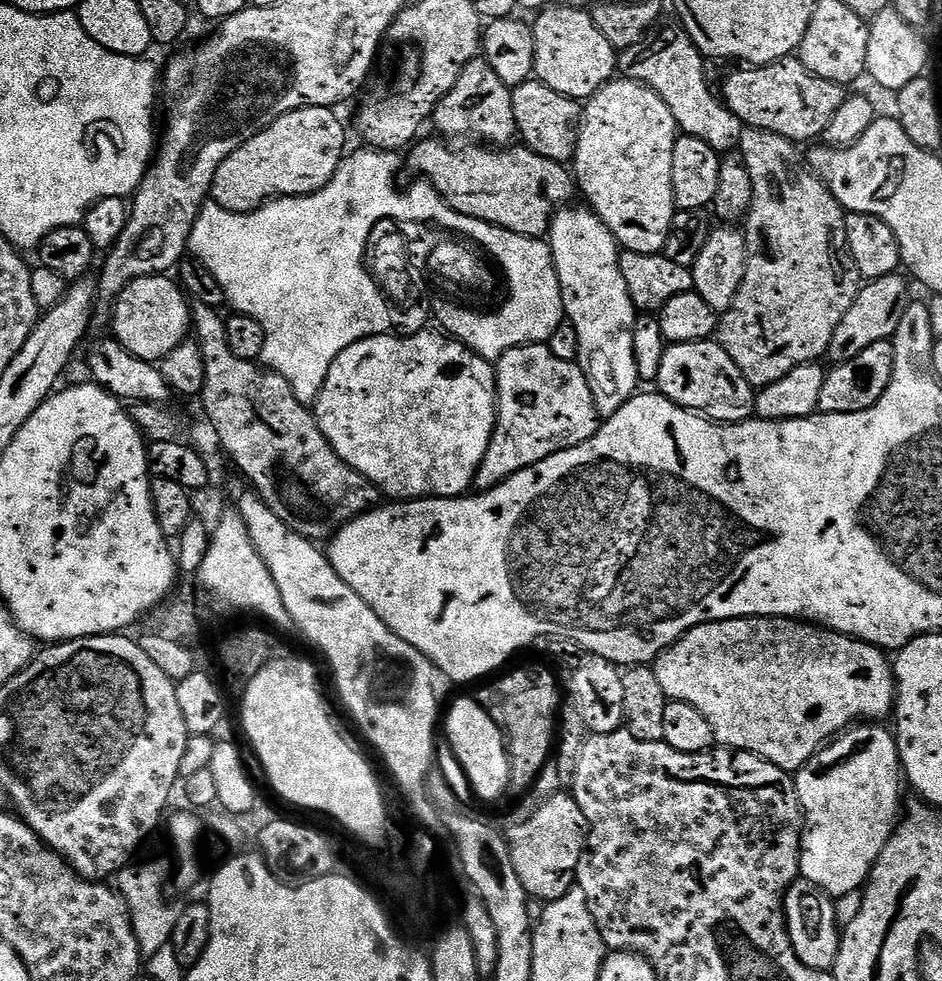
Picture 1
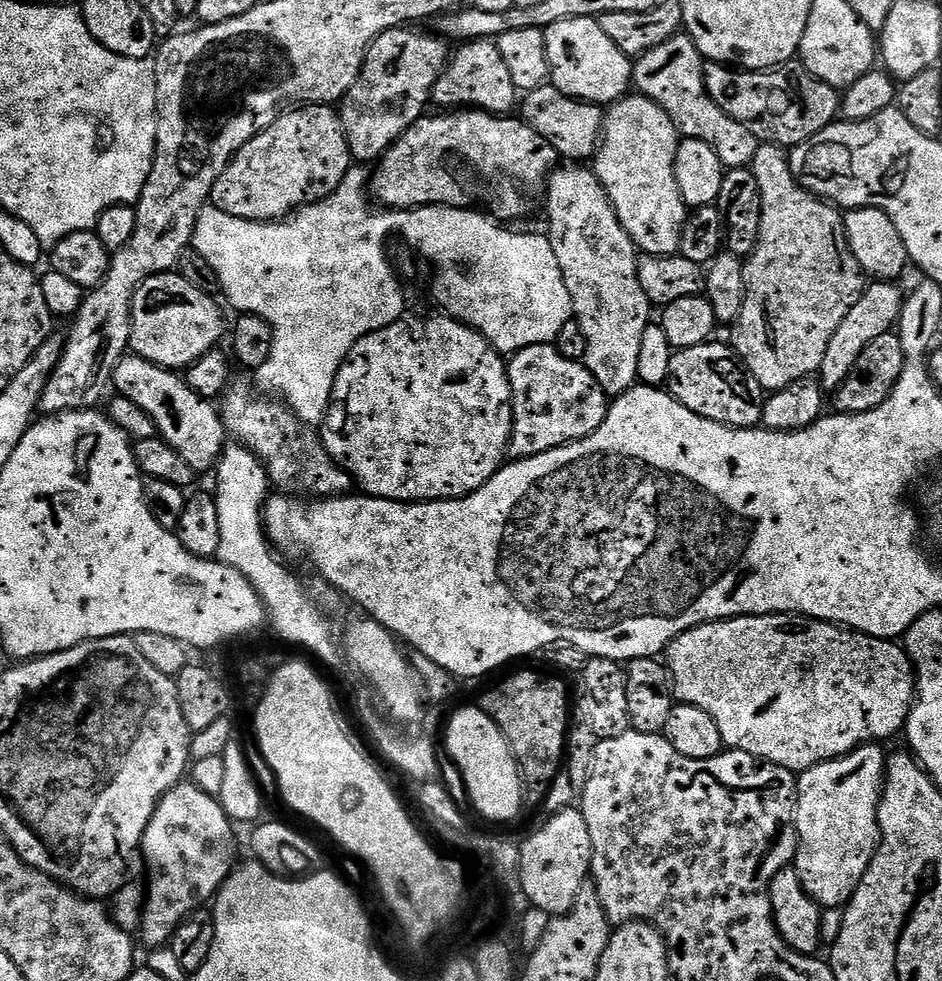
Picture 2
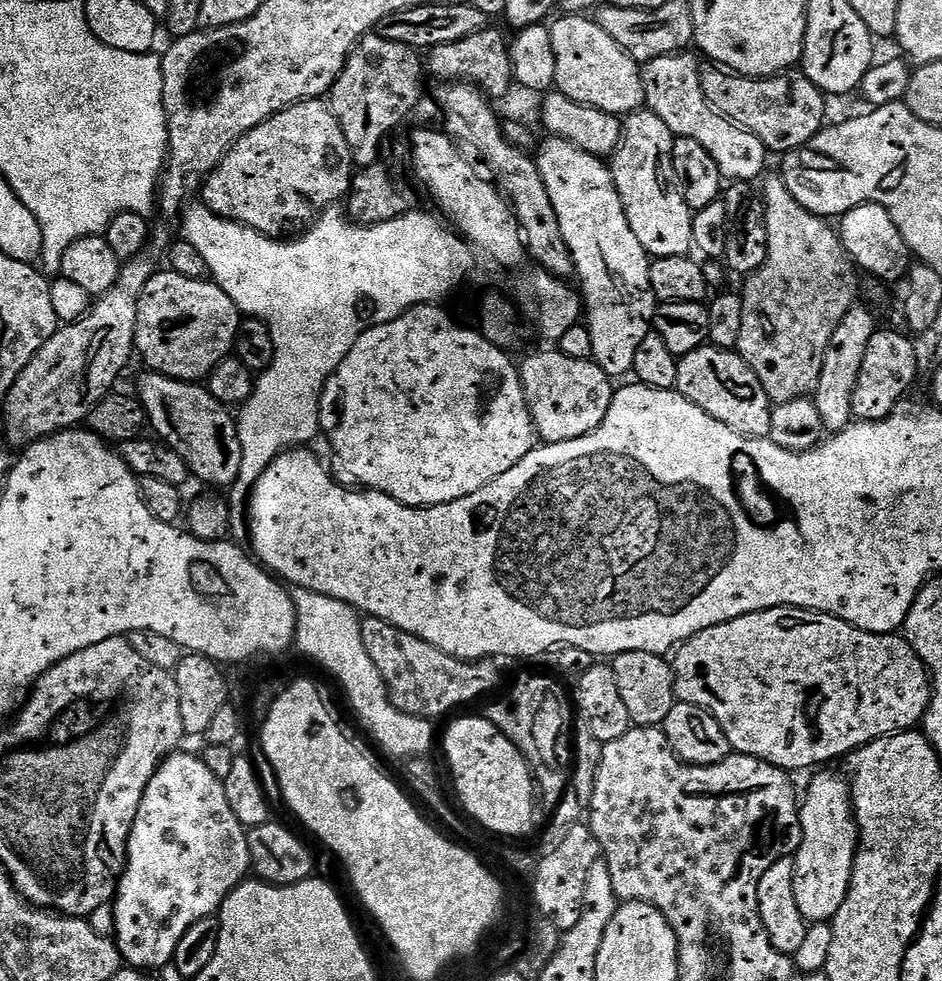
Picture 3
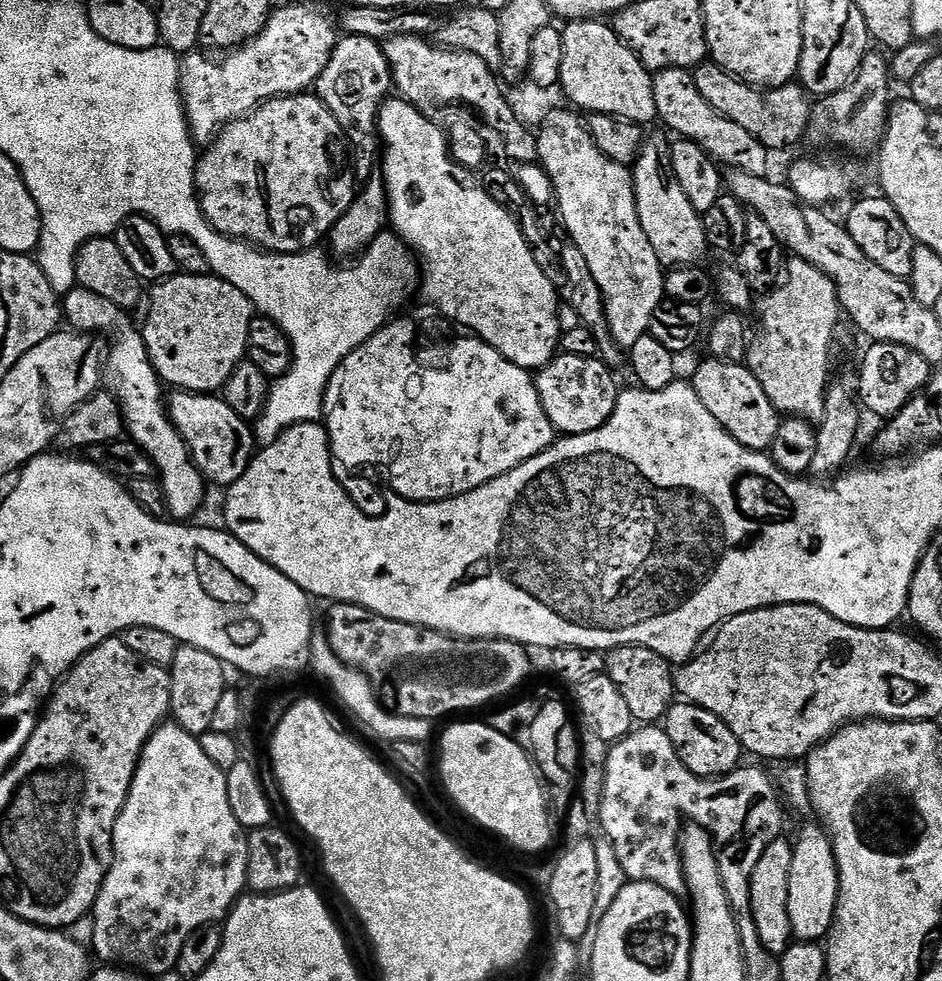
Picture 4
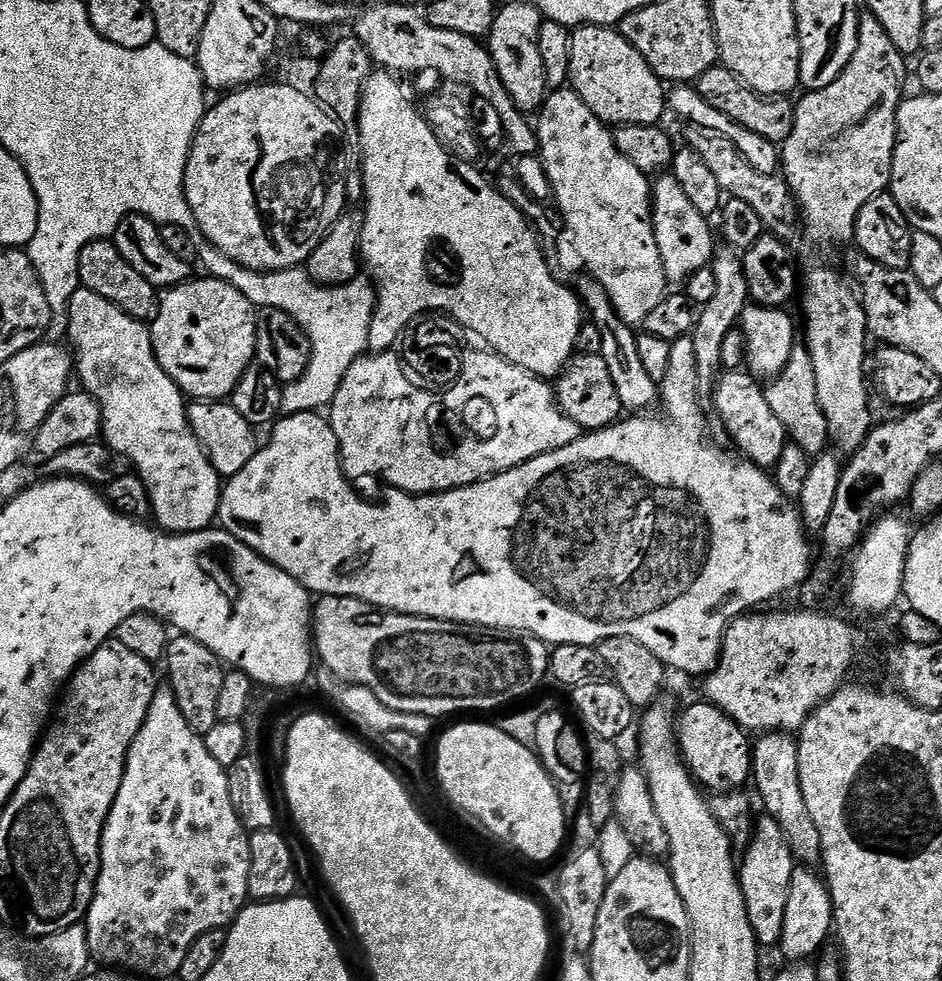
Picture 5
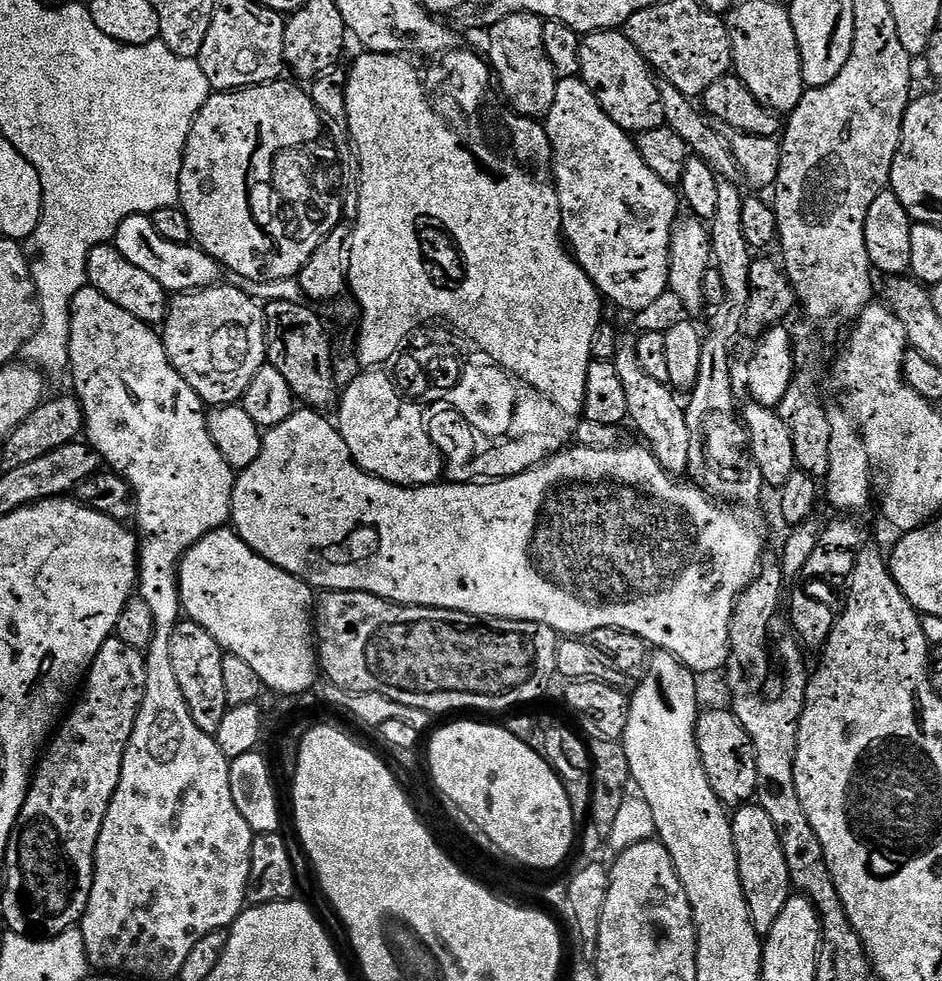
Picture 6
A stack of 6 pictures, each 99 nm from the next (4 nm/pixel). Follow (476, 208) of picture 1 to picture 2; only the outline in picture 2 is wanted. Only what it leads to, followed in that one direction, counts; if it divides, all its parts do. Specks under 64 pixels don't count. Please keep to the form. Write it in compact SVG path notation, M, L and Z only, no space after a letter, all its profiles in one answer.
M444 110L439 113L441 116L430 116L431 114L423 114L409 126L408 129L384 152L383 156L375 161L374 167L370 172L370 196L377 205L383 206L388 210L407 210L409 208L467 208L473 202L472 192L468 189L468 184L464 181L464 176L460 172L452 169L452 160L448 157L448 152L452 152L452 156L460 164L465 164L478 179L484 180L484 196L488 199L487 211L491 213L497 221L512 222L508 220L516 220L519 216L524 216L536 204L536 199L545 195L548 186L548 177L556 171L561 163L561 156L554 150L554 146L550 146L550 142L546 142L546 138L542 138L542 134L538 134L538 130L525 122L523 118L516 114L497 114L494 112L482 112L479 110Z

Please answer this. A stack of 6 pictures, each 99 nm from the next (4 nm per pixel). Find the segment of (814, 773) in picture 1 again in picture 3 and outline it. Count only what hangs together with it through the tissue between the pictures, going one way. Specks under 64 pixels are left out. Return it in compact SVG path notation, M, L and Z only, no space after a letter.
M832 770L815 773L817 776L809 782L808 793L805 796L803 793L800 804L800 825L804 837L794 854L794 898L798 901L798 910L802 910L809 924L830 922L838 914L838 906L846 902L859 844L859 828L852 813L849 783L828 771Z

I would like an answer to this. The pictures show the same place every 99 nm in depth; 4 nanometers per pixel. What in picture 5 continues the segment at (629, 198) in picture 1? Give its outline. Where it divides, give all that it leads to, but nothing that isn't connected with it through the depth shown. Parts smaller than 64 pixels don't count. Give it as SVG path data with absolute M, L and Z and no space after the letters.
M664 174L659 177L652 184L652 225L654 226L654 234L656 235L656 241L658 242L658 254L662 254L662 266L664 267L665 276L671 278L673 281L676 280L684 280L687 276L692 276L695 272L700 272L709 267L714 259L714 247L712 248L712 232L714 236L714 228L710 225L709 217L703 216L702 214L698 214L698 209L692 205L690 202L690 198L686 198L686 193L682 190L682 186L678 186L678 182L676 179L670 174Z

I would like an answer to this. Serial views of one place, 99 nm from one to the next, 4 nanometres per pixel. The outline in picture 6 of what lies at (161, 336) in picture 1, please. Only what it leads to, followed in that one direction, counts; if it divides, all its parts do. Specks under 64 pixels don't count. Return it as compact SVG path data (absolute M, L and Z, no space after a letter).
M217 286L177 295L163 322L162 339L174 370L208 406L243 401L254 374L266 363L264 309L240 288Z

